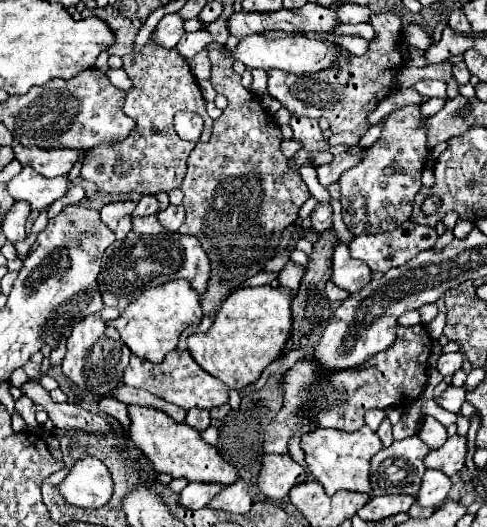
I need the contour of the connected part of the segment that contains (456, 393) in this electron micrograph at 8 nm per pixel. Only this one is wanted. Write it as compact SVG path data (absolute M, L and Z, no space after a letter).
M449 386L449 388L443 392L439 404L441 404L443 408L451 410L451 412L459 412L459 410L461 410L461 404L465 402L465 394L467 394L467 392L465 392L463 388Z

